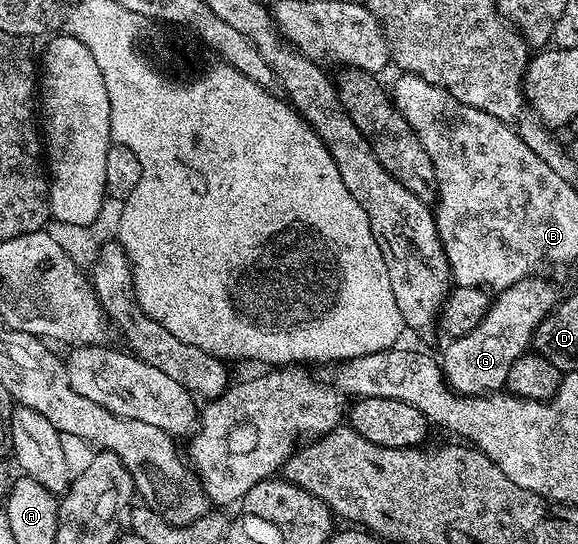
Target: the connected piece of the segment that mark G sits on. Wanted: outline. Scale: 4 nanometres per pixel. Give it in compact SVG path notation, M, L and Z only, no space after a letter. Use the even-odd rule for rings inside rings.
M543 276L526 278L498 291L477 328L446 343L447 351L441 357L443 376L456 394L490 396L506 387L509 368L532 345L535 330L557 305L555 286L545 279Z

